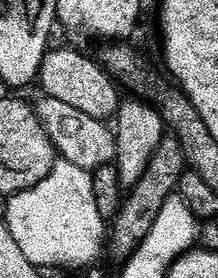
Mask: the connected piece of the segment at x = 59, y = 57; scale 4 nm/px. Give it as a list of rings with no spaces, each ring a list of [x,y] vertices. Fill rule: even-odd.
[[[72,48],[49,51],[40,67],[38,84],[44,87],[44,96],[58,98],[58,102],[66,102],[66,106],[74,106],[74,110],[90,114],[90,118],[108,122],[119,112],[122,95],[120,96],[119,90],[116,89],[117,81],[93,57],[92,60]]]

